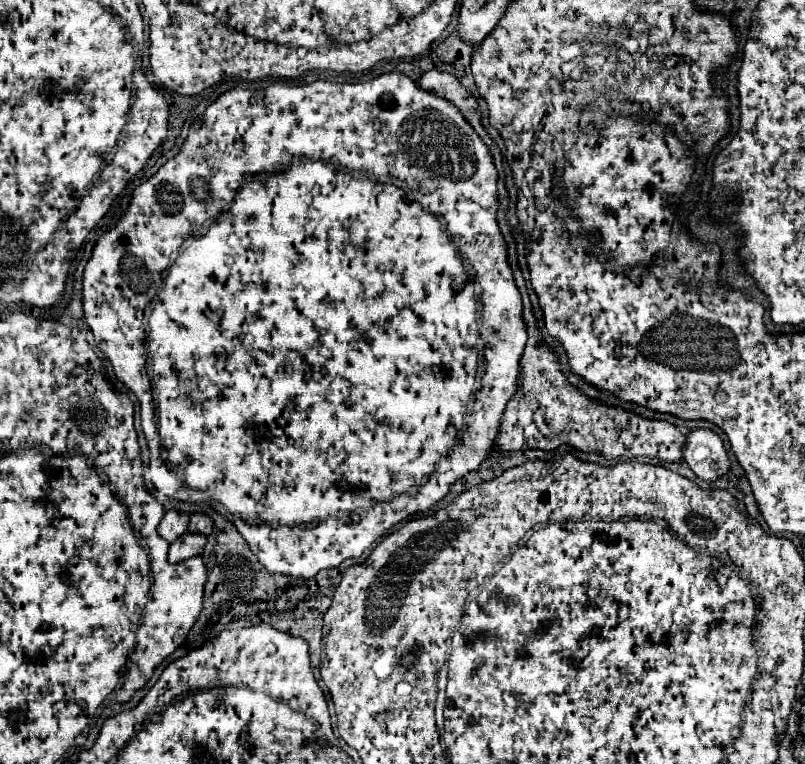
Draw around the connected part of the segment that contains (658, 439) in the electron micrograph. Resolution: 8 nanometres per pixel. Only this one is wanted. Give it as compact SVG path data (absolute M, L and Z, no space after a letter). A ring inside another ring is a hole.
M510 265L512 273L514 273L514 281L516 287L522 295L522 303L524 303L524 323L526 323L526 331L528 331L528 343L524 347L522 353L522 361L520 361L520 375L518 375L518 391L516 395L508 401L506 411L502 415L502 423L500 423L500 437L496 437L496 451L500 453L512 453L512 451L528 451L528 449L542 449L542 451L554 451L556 447L560 447L562 443L572 445L574 449L582 451L582 453L598 453L606 459L618 459L618 457L658 457L660 461L668 461L668 463L680 463L682 457L682 447L684 447L684 439L686 435L678 431L678 427L674 427L672 423L666 421L650 421L650 419L642 419L634 413L628 413L624 409L618 407L600 407L598 403L594 403L592 399L588 399L586 395L582 395L576 387L572 387L566 377L560 371L560 363L558 357L552 353L552 349L548 345L544 345L542 335L538 331L534 313L532 313L532 305L528 299L528 291L524 285L524 277L520 273L518 265ZM544 403L562 403L562 411L568 413L568 427L566 431L558 433L558 419L550 419L548 417L548 425L552 427L552 431L556 435L544 437L540 433L540 429L536 427L532 415L536 413L536 409L540 409Z

